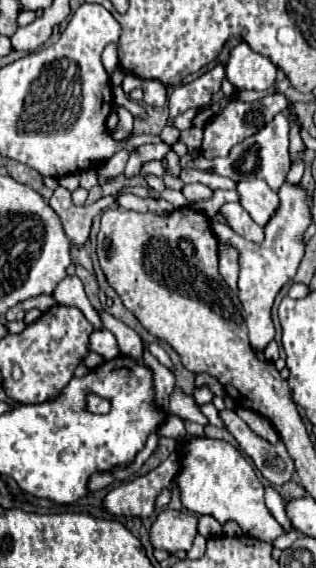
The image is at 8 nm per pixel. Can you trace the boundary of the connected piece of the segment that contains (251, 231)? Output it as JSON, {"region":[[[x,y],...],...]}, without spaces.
{"region":[[[228,203],[220,211],[228,217],[228,223],[234,229],[234,233],[238,233],[240,237],[244,237],[248,241],[262,242],[262,239],[264,239],[264,229],[260,229],[250,219],[250,215],[242,209],[240,203]]]}

